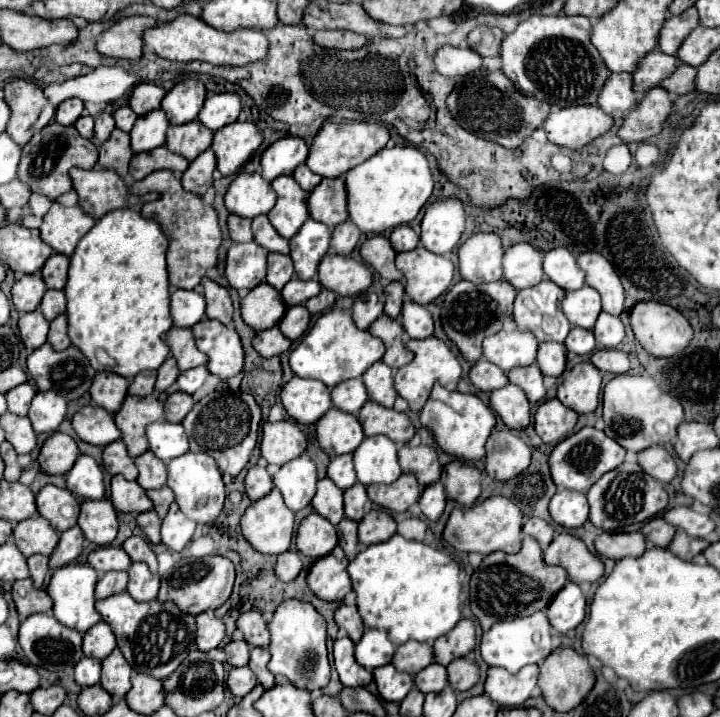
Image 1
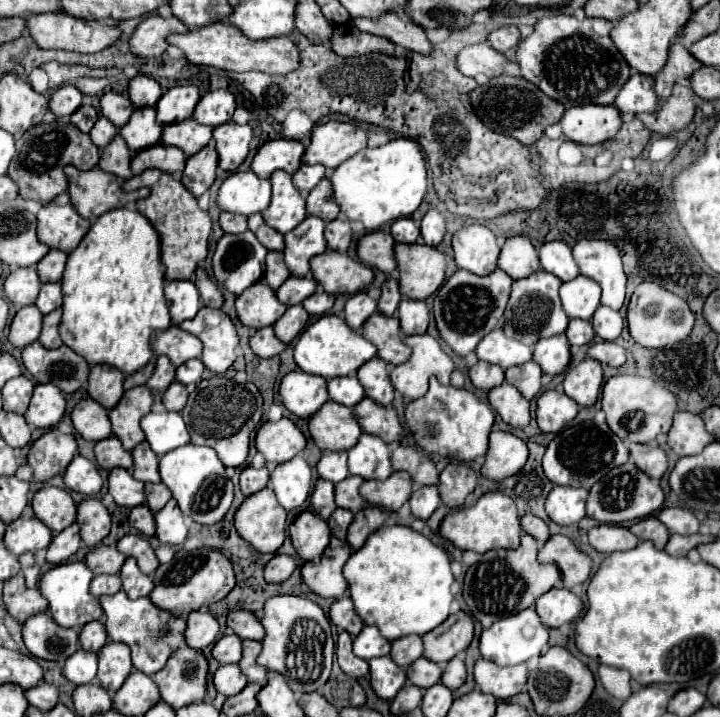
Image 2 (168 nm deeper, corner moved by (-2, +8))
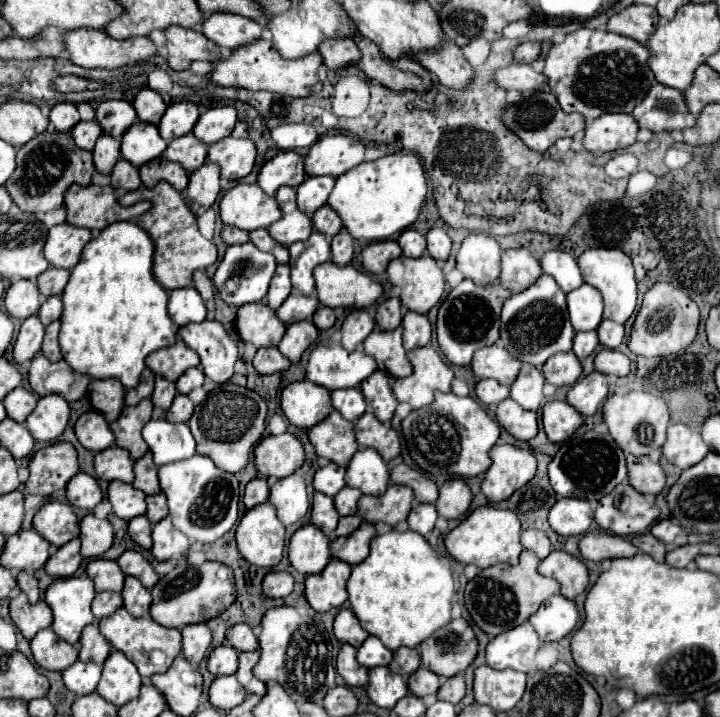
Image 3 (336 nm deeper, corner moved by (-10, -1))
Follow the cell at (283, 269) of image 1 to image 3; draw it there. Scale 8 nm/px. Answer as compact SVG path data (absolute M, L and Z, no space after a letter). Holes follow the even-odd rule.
M278 264L276 268L276 274L270 282L270 290L266 294L266 300L268 304L276 310L292 292L292 282L290 282L290 268L288 264Z

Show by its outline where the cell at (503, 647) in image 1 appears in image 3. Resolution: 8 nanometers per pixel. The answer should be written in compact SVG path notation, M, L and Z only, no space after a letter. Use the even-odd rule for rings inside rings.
M524 622L506 634L492 638L486 646L486 664L494 670L534 670L536 652L540 650L542 640L534 632L530 622Z

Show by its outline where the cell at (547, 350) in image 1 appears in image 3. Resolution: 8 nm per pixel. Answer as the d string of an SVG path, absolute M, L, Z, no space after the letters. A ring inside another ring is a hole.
M570 350L570 352L558 352L558 354L550 356L550 360L546 360L542 372L544 372L546 382L550 382L554 386L572 386L580 378L582 366L580 366L580 360Z

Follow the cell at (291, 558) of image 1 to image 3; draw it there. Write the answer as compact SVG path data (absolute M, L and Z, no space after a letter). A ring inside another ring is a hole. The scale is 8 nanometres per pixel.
M268 572L262 582L262 588L270 598L284 598L292 592L294 578L288 572Z

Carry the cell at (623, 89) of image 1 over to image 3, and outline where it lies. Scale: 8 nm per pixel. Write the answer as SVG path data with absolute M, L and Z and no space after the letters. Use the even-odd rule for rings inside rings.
M664 84L652 86L644 100L634 108L632 116L640 128L648 128L652 132L674 128L684 130L696 122L682 100L682 92Z

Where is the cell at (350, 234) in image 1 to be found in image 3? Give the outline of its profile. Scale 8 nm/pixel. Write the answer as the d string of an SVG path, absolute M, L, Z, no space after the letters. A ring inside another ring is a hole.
M342 228L342 232L338 232L332 238L332 260L338 266L346 266L350 264L354 254L354 238L350 236L350 232L346 228Z

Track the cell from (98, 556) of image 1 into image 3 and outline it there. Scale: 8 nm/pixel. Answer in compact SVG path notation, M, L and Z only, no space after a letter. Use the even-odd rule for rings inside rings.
M96 558L86 566L86 570L88 570L88 576L92 578L92 582L96 586L96 592L104 592L104 590L120 592L124 588L126 574L122 574L116 560Z

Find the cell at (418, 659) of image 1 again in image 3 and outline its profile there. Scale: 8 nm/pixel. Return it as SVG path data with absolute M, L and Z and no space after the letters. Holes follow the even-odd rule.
M398 648L394 652L394 660L390 664L390 670L408 678L412 672L416 672L420 668L420 664L422 664L420 652L416 648Z

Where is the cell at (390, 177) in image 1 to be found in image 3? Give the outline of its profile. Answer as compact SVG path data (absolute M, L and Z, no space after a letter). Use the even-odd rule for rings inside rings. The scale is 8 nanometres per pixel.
M390 154L374 162L362 162L336 178L328 204L338 212L344 228L354 238L386 240L410 228L426 200L428 184L422 162L416 154Z

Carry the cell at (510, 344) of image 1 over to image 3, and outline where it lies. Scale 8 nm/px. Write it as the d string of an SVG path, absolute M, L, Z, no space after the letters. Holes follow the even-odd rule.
M498 344L478 350L472 360L472 370L476 378L494 378L506 386L510 386L516 380L520 368L522 362Z

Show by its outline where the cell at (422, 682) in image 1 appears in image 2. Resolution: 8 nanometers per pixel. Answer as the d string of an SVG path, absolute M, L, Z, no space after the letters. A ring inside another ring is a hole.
M420 657L406 669L406 675L412 685L416 685L420 689L428 689L430 685L436 685L440 681L442 669L436 663Z

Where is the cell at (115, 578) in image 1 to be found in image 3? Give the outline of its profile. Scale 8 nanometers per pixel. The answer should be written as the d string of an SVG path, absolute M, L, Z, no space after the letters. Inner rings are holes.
M98 592L92 602L92 612L98 620L114 614L118 608L122 608L122 596L118 592Z

